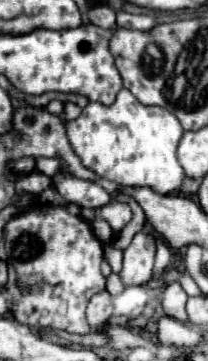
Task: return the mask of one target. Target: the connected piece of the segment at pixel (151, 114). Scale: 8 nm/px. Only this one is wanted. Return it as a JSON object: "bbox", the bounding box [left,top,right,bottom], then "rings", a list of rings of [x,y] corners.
{"bbox":[68,89,184,195],"rings":[[[122,89],[112,105],[88,103],[76,121],[68,121],[68,139],[82,165],[96,175],[128,187],[152,187],[160,195],[180,189],[184,169],[176,159],[176,147],[184,133],[180,121],[164,107],[142,105],[128,89]]]}

